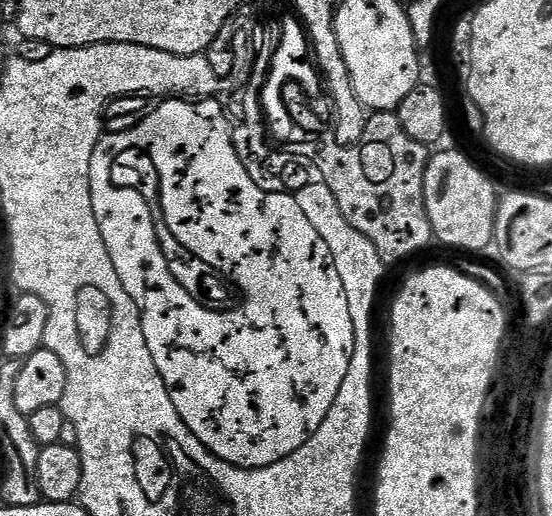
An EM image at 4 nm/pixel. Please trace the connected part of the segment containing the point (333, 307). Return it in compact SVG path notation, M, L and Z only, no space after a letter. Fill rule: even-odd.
M205 103L205 107L171 105L167 109L161 107L158 115L153 115L153 119L145 119L145 123L141 123L141 127L137 127L137 131L129 131L129 135L121 135L116 130L112 133L102 134L100 141L95 145L95 153L91 157L89 184L91 185L91 205L95 209L95 221L101 223L101 240L111 257L111 265L115 265L115 273L119 273L119 281L123 281L123 289L127 289L127 297L131 297L131 301L135 301L137 312L141 315L143 337L147 337L147 349L151 349L155 369L159 369L159 377L163 377L163 385L167 385L167 393L171 393L171 405L175 405L175 409L179 409L179 417L183 417L187 429L191 429L191 433L195 433L195 437L199 437L199 441L203 441L203 445L207 445L207 449L211 449L211 453L215 453L215 457L236 467L251 470L259 469L264 463L274 463L280 456L291 453L291 449L303 442L309 435L309 431L313 431L313 427L317 427L317 423L321 423L321 415L325 415L329 403L333 403L333 395L337 395L337 387L341 387L341 379L345 379L345 367L349 367L349 354L352 350L352 323L349 322L349 310L346 307L344 291L341 290L337 272L333 269L334 262L330 262L329 250L326 250L325 243L317 237L313 227L306 223L306 214L302 214L302 211L295 206L296 198L292 194L289 194L285 199L261 195L261 191L257 191L257 187L253 187L253 183L249 183L249 179L245 179L245 174L246 171L241 171L241 163L237 163L237 158L233 156L233 147L229 147L229 134L225 132L225 119L221 119L221 111L217 111L217 107L213 107L213 103ZM155 245L165 245L163 255L171 259L169 261L169 265L173 265L171 273L153 271L159 275L155 275L155 277L147 275L147 251L155 253L157 251Z

